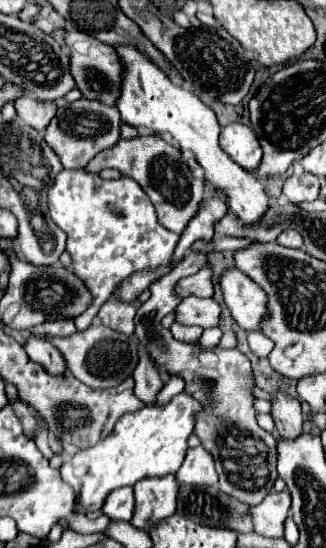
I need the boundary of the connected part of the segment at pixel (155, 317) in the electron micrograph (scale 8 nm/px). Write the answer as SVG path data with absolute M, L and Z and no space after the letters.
M190 250L166 276L162 276L158 282L150 286L150 300L144 302L134 318L136 330L134 336L140 342L140 346L146 346L150 360L154 366L168 374L168 376L180 376L186 382L184 392L196 398L202 404L202 410L196 414L194 432L200 438L200 444L214 456L216 472L220 476L220 490L232 498L238 498L246 504L260 504L264 496L272 490L274 480L278 478L276 472L276 438L262 430L256 420L256 408L254 408L254 394L252 388L256 386L252 364L250 360L238 350L238 348L218 348L214 346L212 352L212 364L204 364L200 360L200 342L186 344L176 342L172 338L170 330L162 326L162 318L172 312L182 300L176 294L176 282L184 276L192 276L198 270L208 266L208 256L204 252Z

